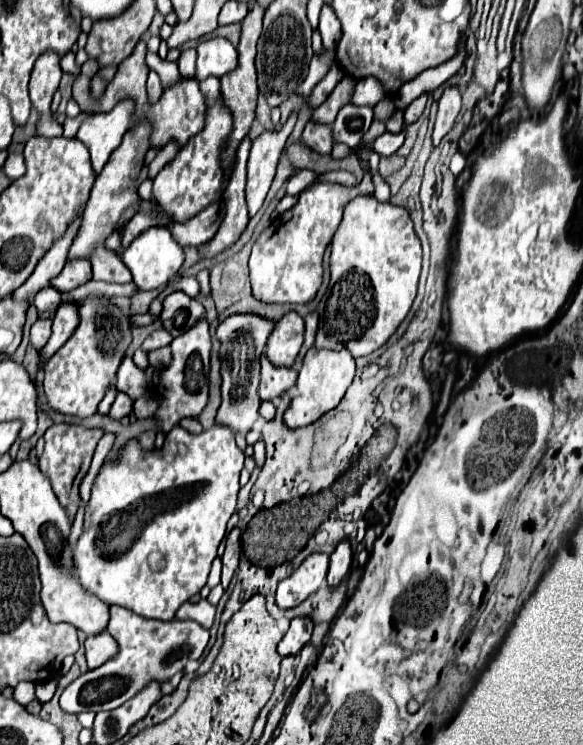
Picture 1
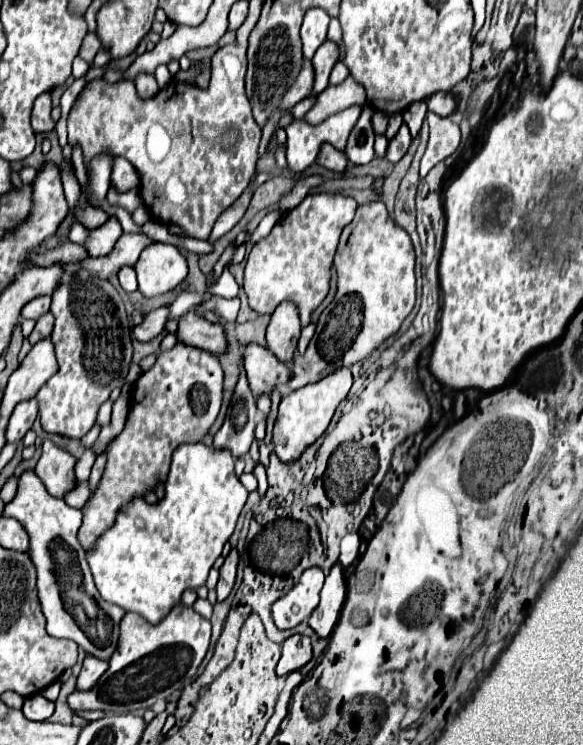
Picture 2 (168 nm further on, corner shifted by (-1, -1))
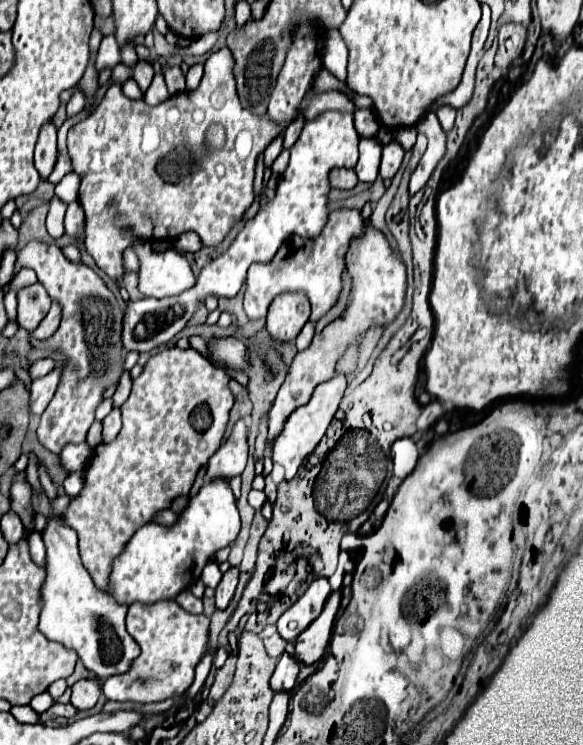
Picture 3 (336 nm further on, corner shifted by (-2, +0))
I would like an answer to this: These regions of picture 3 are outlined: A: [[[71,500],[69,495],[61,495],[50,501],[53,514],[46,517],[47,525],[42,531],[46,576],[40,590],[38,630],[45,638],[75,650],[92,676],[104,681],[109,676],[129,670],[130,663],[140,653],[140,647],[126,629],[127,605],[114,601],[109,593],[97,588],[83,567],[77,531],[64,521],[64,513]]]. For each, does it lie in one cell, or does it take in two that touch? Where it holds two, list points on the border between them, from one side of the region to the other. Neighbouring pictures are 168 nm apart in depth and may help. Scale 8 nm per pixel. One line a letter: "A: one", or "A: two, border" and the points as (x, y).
A: one

